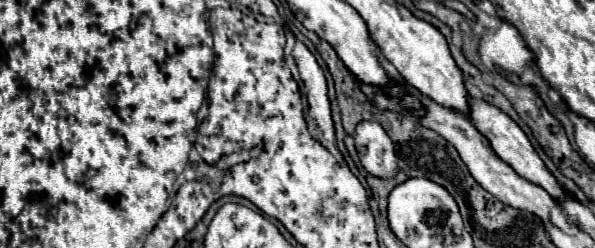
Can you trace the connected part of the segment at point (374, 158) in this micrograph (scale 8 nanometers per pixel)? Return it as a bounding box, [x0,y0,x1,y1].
[356,121,398,179]

